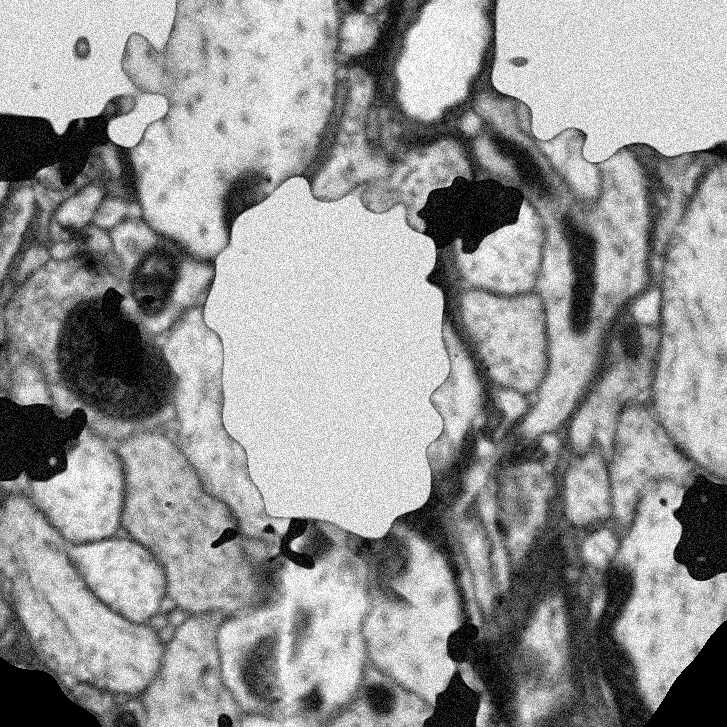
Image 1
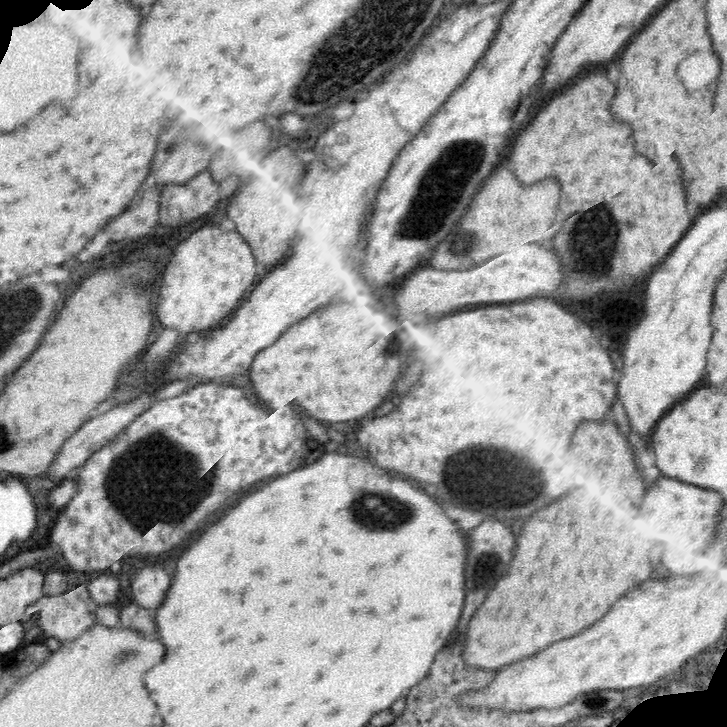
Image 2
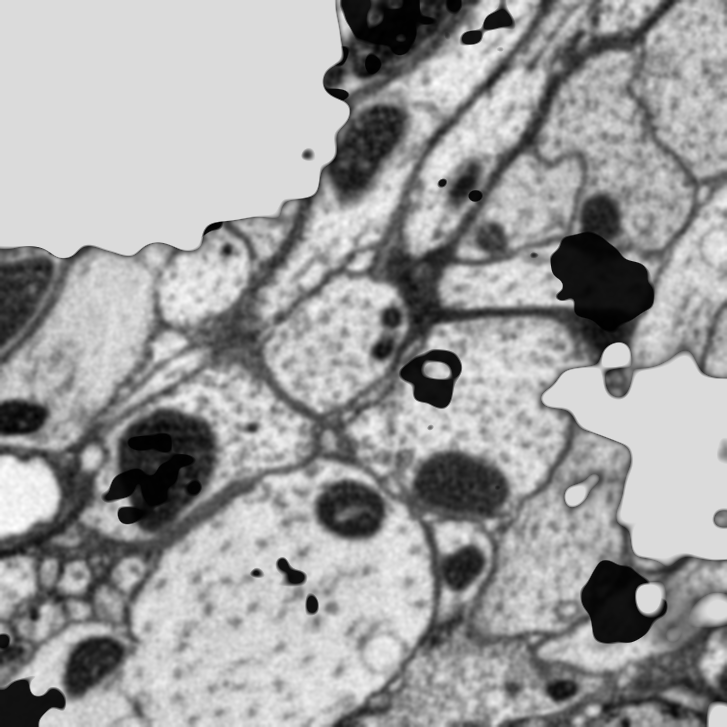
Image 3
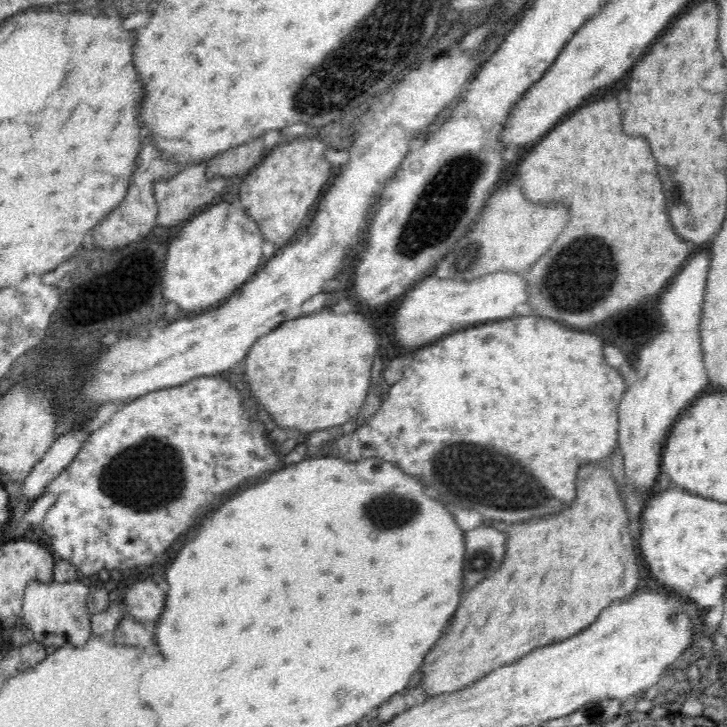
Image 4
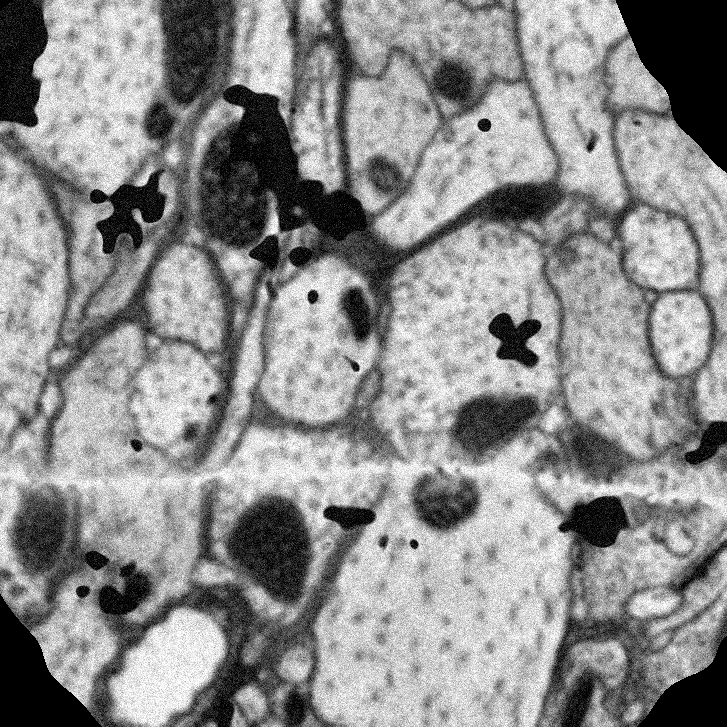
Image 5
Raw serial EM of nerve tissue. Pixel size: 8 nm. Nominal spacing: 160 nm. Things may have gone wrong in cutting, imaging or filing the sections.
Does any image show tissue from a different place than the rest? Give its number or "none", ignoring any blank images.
none

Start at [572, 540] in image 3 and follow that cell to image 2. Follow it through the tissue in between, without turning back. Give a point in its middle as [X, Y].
[572, 563]

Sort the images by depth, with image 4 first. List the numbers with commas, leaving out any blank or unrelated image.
4, 2, 3, 5, 1

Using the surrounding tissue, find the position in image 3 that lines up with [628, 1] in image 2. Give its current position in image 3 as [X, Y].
[644, 1]

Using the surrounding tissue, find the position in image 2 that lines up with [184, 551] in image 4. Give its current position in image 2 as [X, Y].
[200, 551]

